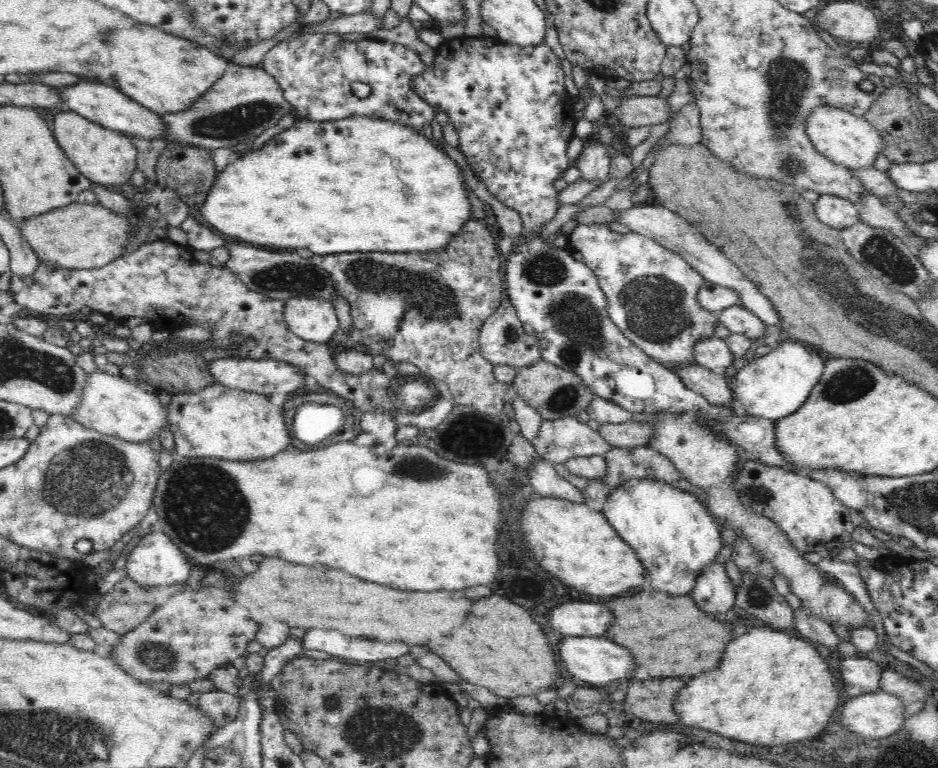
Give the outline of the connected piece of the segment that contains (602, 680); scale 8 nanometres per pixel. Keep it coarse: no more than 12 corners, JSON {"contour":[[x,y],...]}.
{"contour":[[604,636],[564,638],[557,658],[572,680],[613,685],[636,670]]}

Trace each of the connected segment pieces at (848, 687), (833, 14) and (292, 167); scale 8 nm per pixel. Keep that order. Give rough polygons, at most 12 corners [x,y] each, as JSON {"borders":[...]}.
{"borders":[[[865,656],[840,657],[846,696],[879,690],[884,668]],[[858,1],[834,2],[816,14],[831,36],[871,46],[881,20]],[[296,120],[198,212],[276,248],[426,252],[462,170],[401,122]]]}

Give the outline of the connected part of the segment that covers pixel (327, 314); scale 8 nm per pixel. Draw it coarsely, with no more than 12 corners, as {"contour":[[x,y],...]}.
{"contour":[[309,296],[285,301],[284,322],[309,342],[332,344],[334,305]]}

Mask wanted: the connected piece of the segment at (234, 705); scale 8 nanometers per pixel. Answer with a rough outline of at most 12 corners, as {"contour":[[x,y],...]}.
{"contour":[[216,688],[198,698],[213,730],[236,720],[239,694]]}

